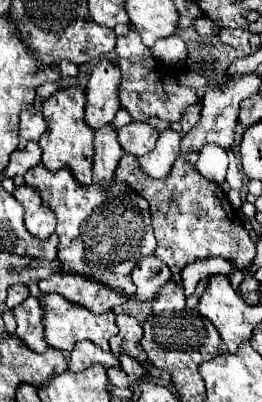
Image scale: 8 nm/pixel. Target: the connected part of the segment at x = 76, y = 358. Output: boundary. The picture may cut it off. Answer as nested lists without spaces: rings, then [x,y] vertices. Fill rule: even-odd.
[[[92,341],[76,343],[76,347],[72,349],[70,359],[68,359],[68,369],[70,371],[82,371],[84,367],[88,367],[92,363],[100,363],[104,367],[118,367],[118,357],[102,351],[102,347],[92,343]]]

